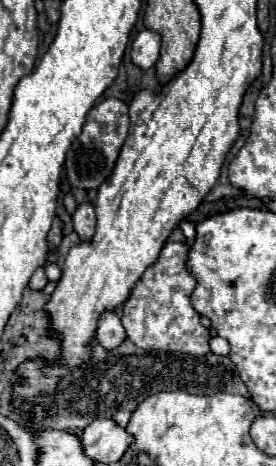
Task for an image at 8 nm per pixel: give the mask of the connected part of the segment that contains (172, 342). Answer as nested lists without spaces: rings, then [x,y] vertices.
[[[167,243],[159,253],[159,259],[147,267],[143,277],[131,289],[129,299],[123,305],[123,327],[127,337],[141,349],[165,349],[171,353],[207,355],[209,353],[209,331],[201,325],[199,313],[191,305],[191,293],[197,285],[195,277],[185,269],[187,243]]]

